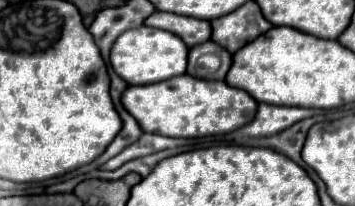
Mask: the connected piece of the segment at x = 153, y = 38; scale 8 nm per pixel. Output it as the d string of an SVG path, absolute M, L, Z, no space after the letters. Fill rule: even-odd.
M147 25L125 31L111 49L111 65L115 73L123 77L129 85L149 85L171 77L179 77L187 71L187 57L189 47L175 33Z

